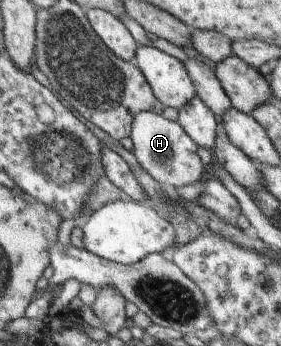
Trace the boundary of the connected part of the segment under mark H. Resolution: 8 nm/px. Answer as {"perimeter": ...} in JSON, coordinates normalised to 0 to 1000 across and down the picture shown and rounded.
{"perimeter":[[[498,324],[473,338],[459,396],[470,410],[463,436],[498,483],[587,546],[676,535],[733,506],[698,442],[698,416],[633,353],[605,350],[573,329]]]}

